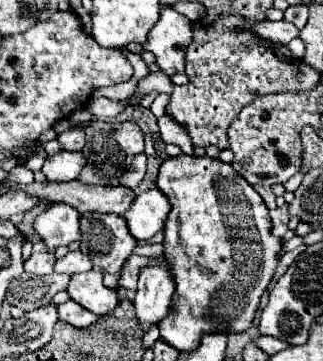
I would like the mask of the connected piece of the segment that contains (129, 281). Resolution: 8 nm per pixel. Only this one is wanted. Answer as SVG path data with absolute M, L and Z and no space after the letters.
M133 255L125 267L123 267L123 273L121 273L121 279L119 279L119 287L123 289L137 289L137 279L139 279L139 271L143 267L147 267L149 263L157 263L153 259L145 259L145 257L139 257L139 255Z

